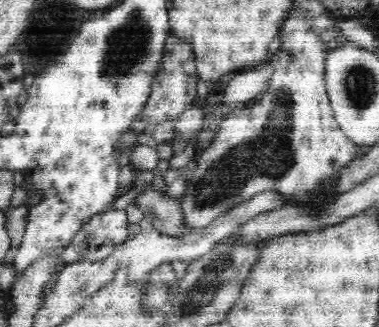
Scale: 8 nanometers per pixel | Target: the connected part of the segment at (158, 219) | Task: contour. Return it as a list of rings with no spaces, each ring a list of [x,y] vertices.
[[[156,190],[143,192],[135,204],[152,221],[155,231],[169,237],[183,237],[189,232],[182,223],[181,198],[169,198]]]

